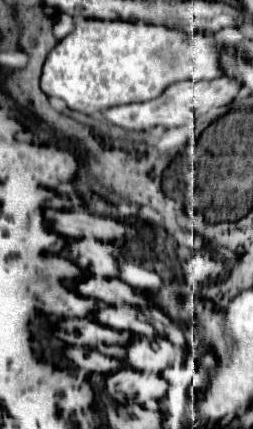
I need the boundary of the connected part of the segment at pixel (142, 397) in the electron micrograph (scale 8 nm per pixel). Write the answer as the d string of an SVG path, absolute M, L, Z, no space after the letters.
M125 366L105 378L105 390L117 402L139 404L147 410L157 410L159 398L167 394L167 382L161 376L141 374Z

